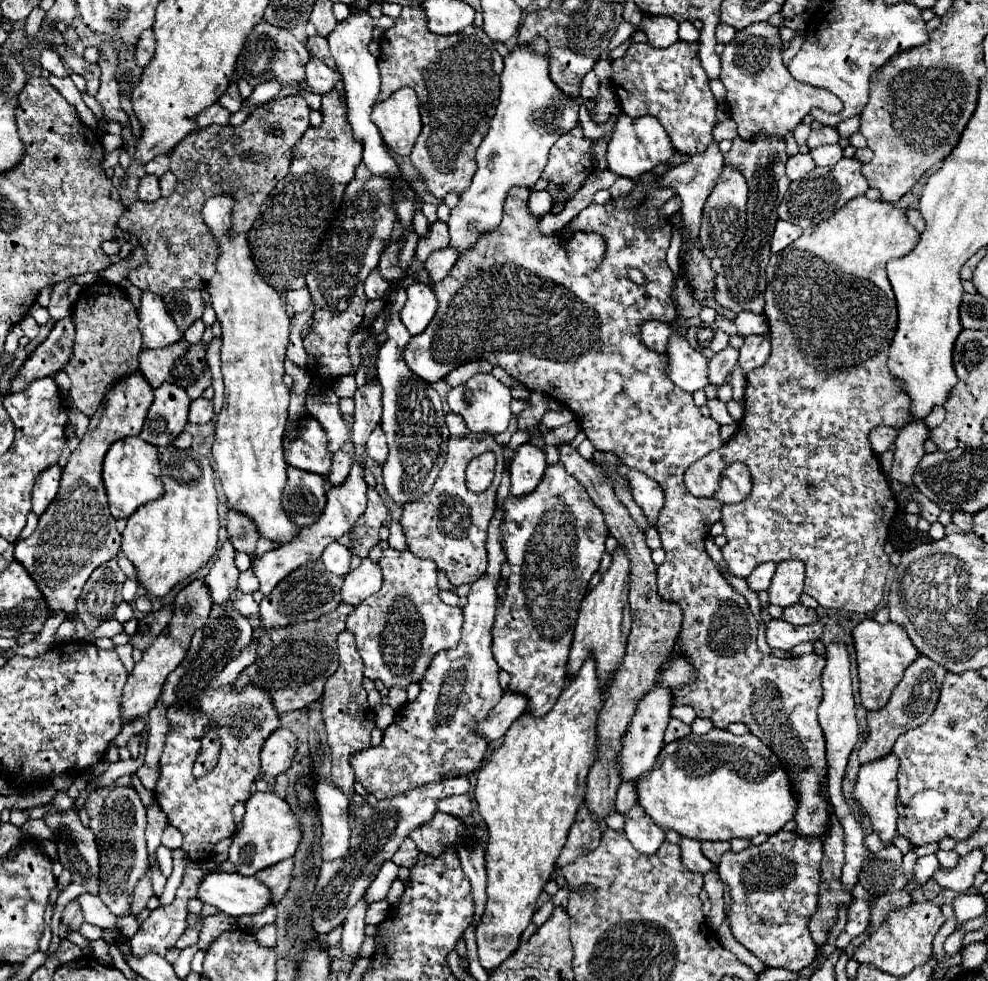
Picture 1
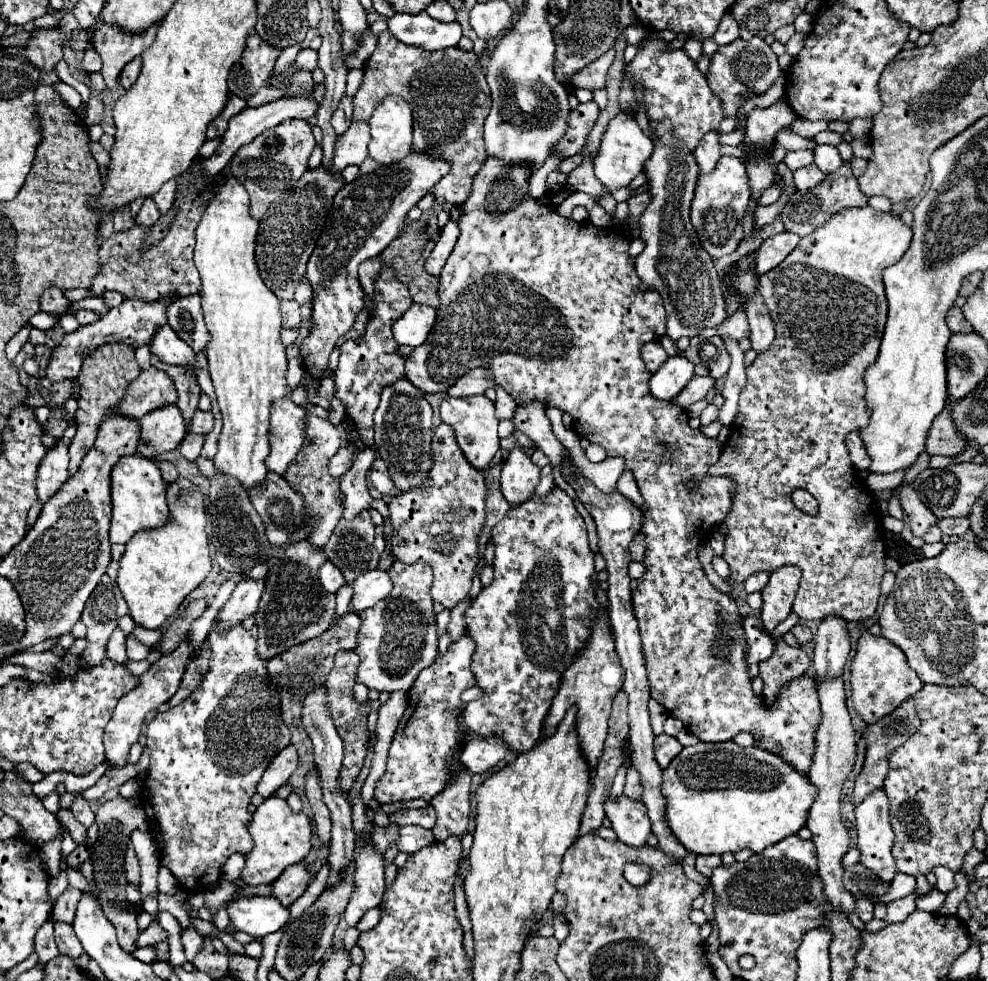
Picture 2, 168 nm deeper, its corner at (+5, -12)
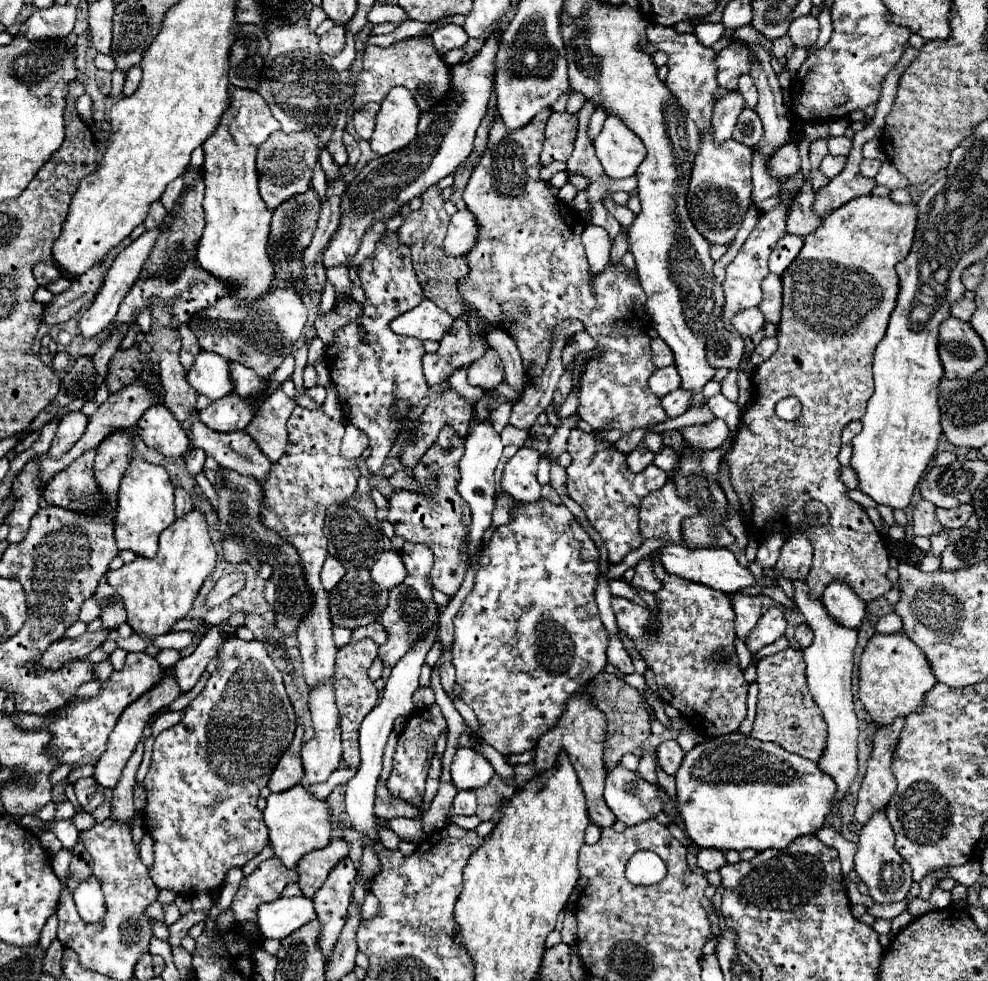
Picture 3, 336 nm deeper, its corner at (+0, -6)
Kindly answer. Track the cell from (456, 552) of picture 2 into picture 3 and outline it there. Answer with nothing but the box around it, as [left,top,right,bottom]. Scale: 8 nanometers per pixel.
[387,426,471,596]

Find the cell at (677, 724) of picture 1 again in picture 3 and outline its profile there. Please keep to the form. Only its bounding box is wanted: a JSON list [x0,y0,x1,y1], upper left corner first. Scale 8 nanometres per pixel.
[657,740,685,774]

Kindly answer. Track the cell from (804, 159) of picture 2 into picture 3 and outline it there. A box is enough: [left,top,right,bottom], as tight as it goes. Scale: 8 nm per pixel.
[771,144,801,176]

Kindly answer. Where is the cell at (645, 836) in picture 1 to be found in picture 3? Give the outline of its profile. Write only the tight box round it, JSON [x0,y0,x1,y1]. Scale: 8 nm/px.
[605,764,661,826]

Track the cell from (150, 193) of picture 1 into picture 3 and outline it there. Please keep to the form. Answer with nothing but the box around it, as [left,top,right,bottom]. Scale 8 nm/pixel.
[145,200,165,230]

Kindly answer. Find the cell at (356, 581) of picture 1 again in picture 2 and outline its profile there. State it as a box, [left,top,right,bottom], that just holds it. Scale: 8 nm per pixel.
[352,570,392,612]

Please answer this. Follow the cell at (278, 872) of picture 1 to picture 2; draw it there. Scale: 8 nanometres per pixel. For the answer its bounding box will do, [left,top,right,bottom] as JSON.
[272,862,314,906]

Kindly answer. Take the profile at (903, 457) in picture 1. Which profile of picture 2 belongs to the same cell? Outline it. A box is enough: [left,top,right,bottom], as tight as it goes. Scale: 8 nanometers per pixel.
[900,486,938,536]

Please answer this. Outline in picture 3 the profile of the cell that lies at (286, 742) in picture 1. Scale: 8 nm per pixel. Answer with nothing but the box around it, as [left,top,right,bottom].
[269,717,304,792]

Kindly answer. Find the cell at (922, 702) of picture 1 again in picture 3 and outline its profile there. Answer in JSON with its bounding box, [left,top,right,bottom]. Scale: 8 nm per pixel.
[855,716,905,824]

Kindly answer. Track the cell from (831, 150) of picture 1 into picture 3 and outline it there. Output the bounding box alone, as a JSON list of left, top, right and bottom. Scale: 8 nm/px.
[829,136,851,156]

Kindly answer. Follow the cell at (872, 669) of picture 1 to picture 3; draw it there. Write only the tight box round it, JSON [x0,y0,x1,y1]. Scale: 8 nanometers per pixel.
[859,632,937,726]

